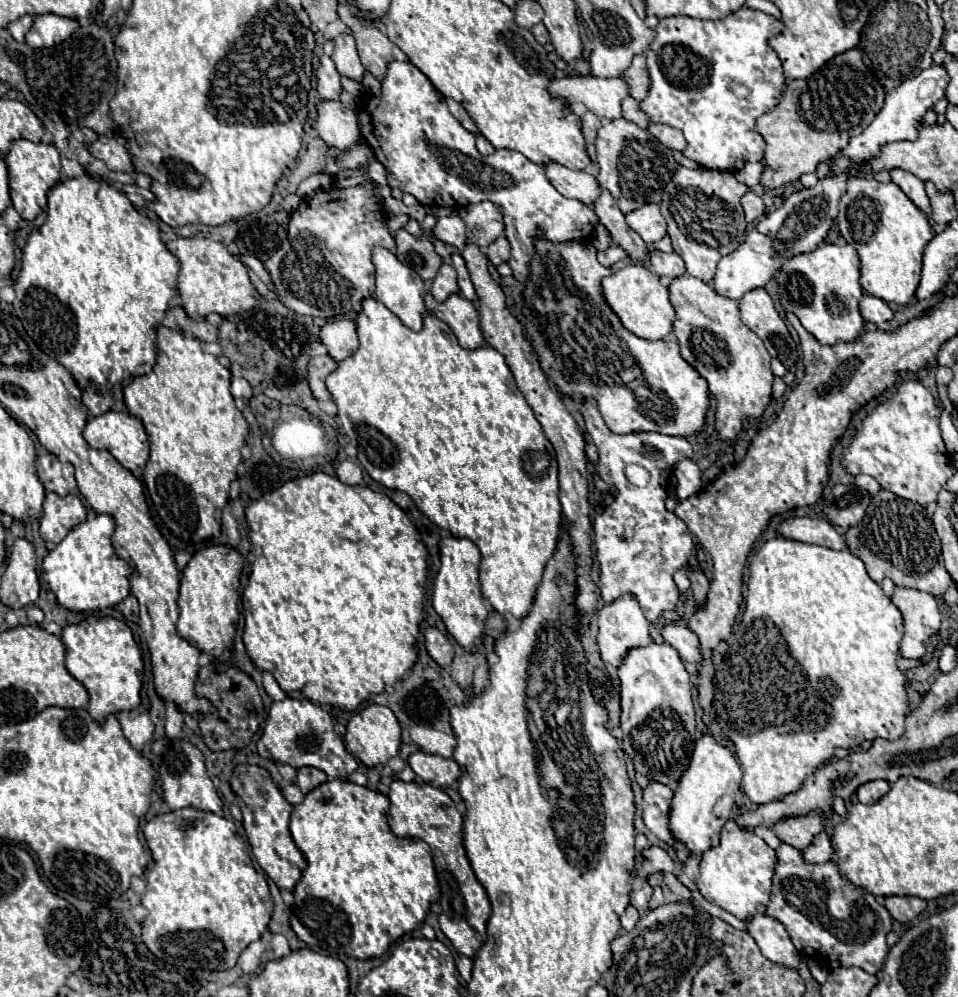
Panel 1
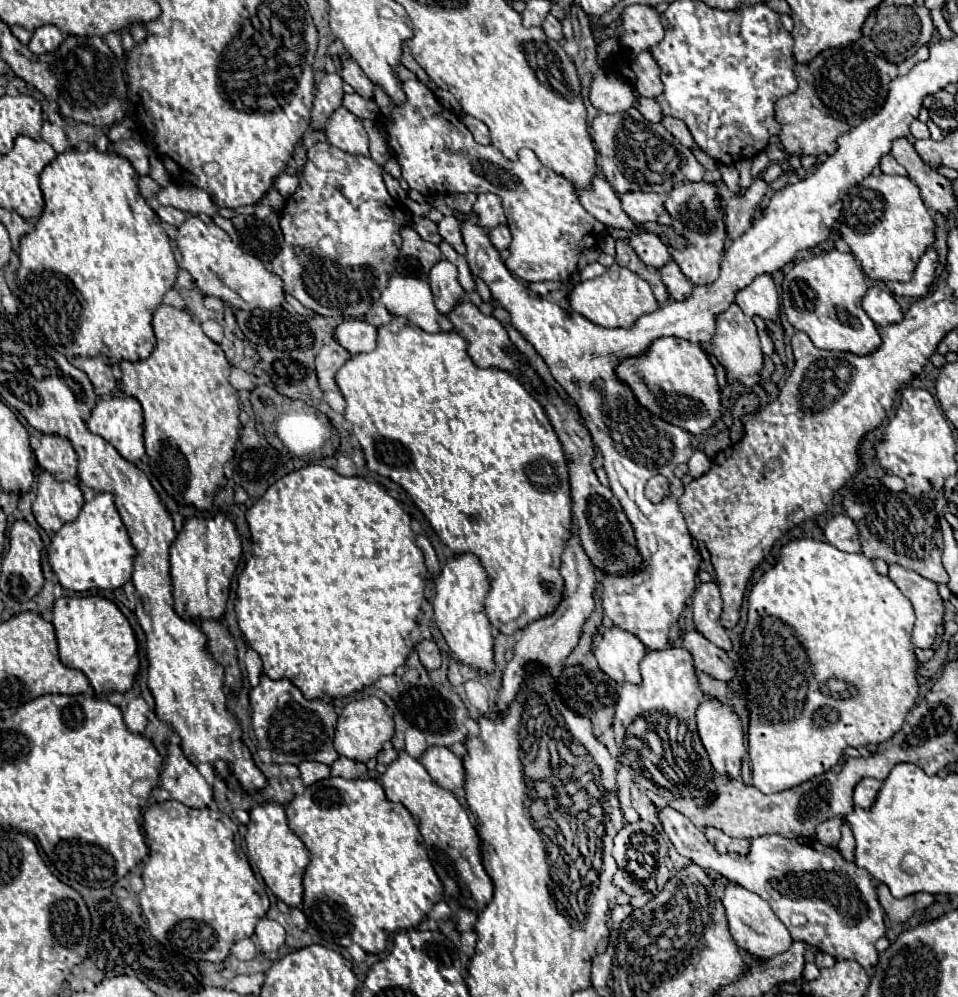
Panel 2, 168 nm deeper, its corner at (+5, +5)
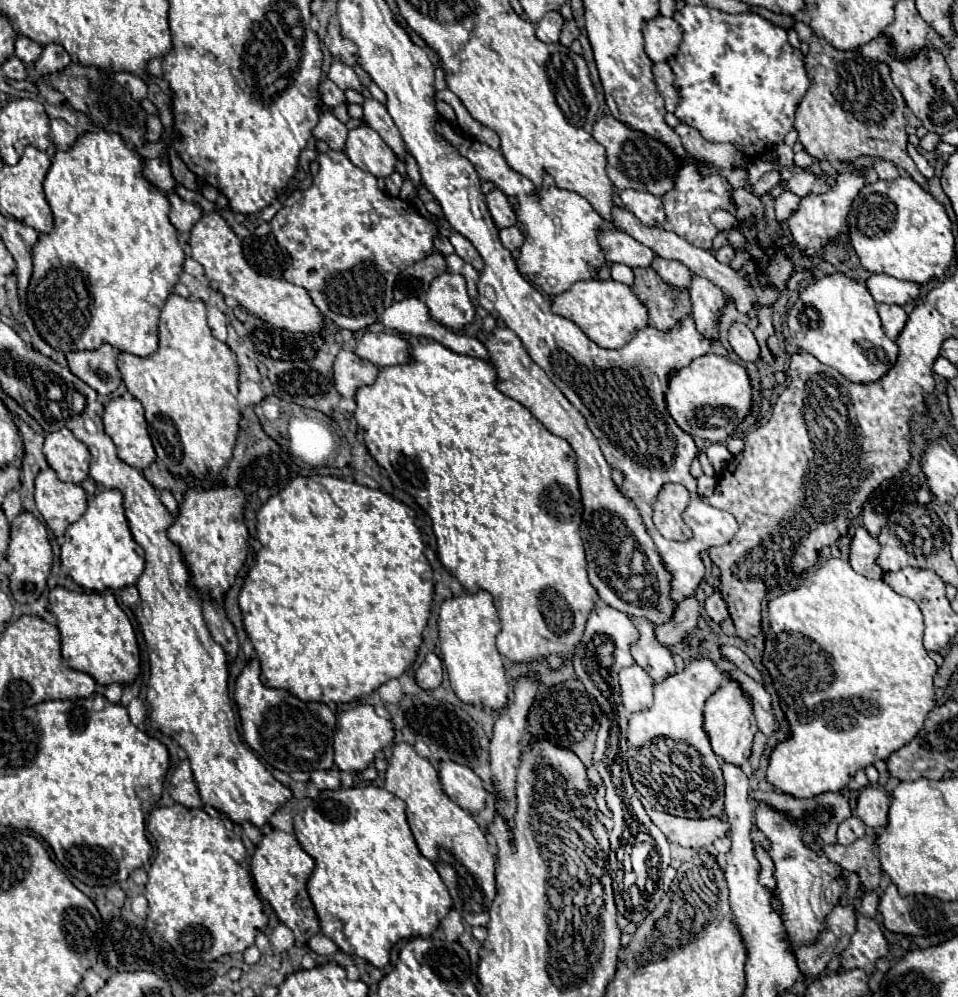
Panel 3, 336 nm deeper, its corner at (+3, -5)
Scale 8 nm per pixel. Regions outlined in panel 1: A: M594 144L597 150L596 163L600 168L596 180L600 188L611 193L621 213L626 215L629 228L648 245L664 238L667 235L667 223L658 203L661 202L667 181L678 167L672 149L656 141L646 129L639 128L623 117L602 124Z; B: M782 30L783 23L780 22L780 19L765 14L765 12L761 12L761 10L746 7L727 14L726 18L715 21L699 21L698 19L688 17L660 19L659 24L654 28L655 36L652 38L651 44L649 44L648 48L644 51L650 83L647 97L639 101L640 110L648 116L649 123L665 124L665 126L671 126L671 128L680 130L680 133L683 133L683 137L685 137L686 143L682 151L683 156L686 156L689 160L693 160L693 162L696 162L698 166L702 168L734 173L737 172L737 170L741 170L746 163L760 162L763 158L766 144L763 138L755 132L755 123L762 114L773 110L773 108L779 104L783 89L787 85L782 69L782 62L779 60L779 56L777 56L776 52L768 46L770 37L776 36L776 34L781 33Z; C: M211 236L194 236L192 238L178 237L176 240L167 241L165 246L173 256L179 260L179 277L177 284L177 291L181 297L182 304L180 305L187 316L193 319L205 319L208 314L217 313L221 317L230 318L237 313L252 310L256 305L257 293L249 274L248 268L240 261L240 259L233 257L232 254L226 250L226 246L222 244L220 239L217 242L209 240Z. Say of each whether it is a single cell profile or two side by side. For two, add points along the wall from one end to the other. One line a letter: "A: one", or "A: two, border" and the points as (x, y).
A: two, border (657, 203), (643, 204), (625, 214)
B: one
C: one

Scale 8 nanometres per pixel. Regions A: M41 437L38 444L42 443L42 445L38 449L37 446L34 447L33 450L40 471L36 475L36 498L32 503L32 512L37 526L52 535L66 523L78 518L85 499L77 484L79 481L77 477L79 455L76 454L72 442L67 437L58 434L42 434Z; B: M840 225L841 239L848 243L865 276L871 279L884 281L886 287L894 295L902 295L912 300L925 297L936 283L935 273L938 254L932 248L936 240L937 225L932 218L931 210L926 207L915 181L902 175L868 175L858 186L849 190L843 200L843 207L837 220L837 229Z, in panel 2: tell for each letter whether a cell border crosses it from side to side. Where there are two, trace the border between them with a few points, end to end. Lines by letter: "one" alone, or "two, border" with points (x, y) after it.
A: two, border (40, 470), (47, 470), (59, 480), (70, 480), (76, 483)
B: two, border (931, 248), (921, 255), (909, 280), (885, 282)

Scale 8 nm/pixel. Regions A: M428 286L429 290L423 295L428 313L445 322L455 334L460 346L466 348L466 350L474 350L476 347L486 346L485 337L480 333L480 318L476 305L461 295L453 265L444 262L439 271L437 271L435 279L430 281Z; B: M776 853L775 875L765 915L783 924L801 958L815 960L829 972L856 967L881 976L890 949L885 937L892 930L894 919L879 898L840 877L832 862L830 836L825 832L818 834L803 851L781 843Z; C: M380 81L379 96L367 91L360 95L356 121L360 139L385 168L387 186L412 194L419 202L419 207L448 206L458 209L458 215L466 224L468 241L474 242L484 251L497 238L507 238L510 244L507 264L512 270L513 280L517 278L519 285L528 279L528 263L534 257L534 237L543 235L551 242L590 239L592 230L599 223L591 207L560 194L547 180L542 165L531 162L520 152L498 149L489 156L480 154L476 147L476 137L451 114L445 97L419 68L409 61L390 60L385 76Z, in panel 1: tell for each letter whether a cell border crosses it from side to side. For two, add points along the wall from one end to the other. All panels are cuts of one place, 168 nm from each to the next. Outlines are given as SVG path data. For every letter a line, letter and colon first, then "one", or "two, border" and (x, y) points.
A: two, border (429, 289), (439, 301), (443, 301), (451, 293), (459, 293)
B: two, border (802, 851), (802, 858), (807, 863), (831, 861)
C: two, border (458, 209), (469, 203), (490, 201), (502, 215), (504, 235)

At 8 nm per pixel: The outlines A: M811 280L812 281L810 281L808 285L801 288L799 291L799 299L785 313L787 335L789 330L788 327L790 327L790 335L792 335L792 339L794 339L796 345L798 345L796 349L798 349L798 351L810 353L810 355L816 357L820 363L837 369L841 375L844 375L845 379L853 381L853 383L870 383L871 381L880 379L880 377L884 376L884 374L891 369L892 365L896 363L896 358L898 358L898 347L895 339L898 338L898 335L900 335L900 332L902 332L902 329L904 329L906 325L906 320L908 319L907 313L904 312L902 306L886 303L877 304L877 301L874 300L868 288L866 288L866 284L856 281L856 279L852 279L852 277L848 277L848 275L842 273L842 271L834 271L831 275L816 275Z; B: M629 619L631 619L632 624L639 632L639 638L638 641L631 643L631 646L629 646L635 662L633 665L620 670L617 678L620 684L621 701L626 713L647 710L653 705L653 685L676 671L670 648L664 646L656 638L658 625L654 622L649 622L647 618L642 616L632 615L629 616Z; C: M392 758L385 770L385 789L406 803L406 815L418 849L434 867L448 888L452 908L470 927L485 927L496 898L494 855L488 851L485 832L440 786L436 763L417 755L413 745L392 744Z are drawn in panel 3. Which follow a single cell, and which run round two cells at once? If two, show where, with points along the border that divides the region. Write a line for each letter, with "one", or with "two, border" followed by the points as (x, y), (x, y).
A: two, border (877, 304), (876, 312), (881, 322), (881, 329), (894, 341)
B: two, border (635, 662), (645, 672), (655, 682)
C: one

